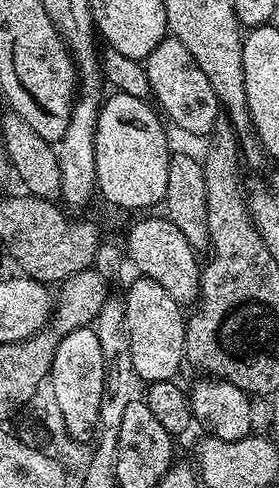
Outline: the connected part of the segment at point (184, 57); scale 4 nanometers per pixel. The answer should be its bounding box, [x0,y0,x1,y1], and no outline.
[143,34,222,137]

